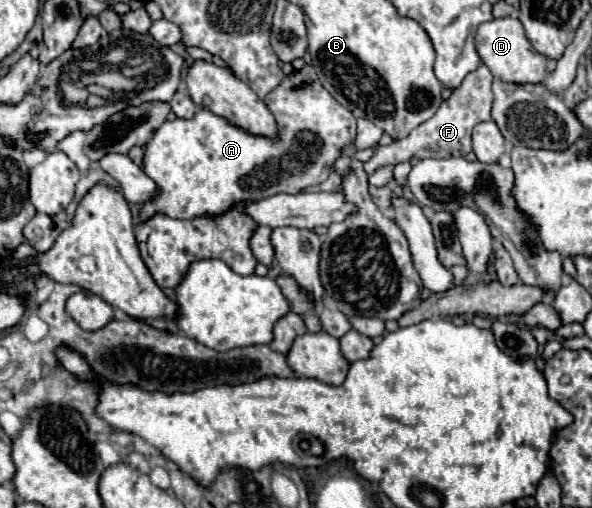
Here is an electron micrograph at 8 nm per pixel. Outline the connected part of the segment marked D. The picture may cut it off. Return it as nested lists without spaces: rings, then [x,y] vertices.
[[[502,17],[482,23],[476,31],[476,51],[482,61],[490,67],[492,75],[500,81],[508,83],[542,83],[546,77],[546,61],[548,57],[534,51],[530,41],[524,35],[524,27],[518,17]]]

